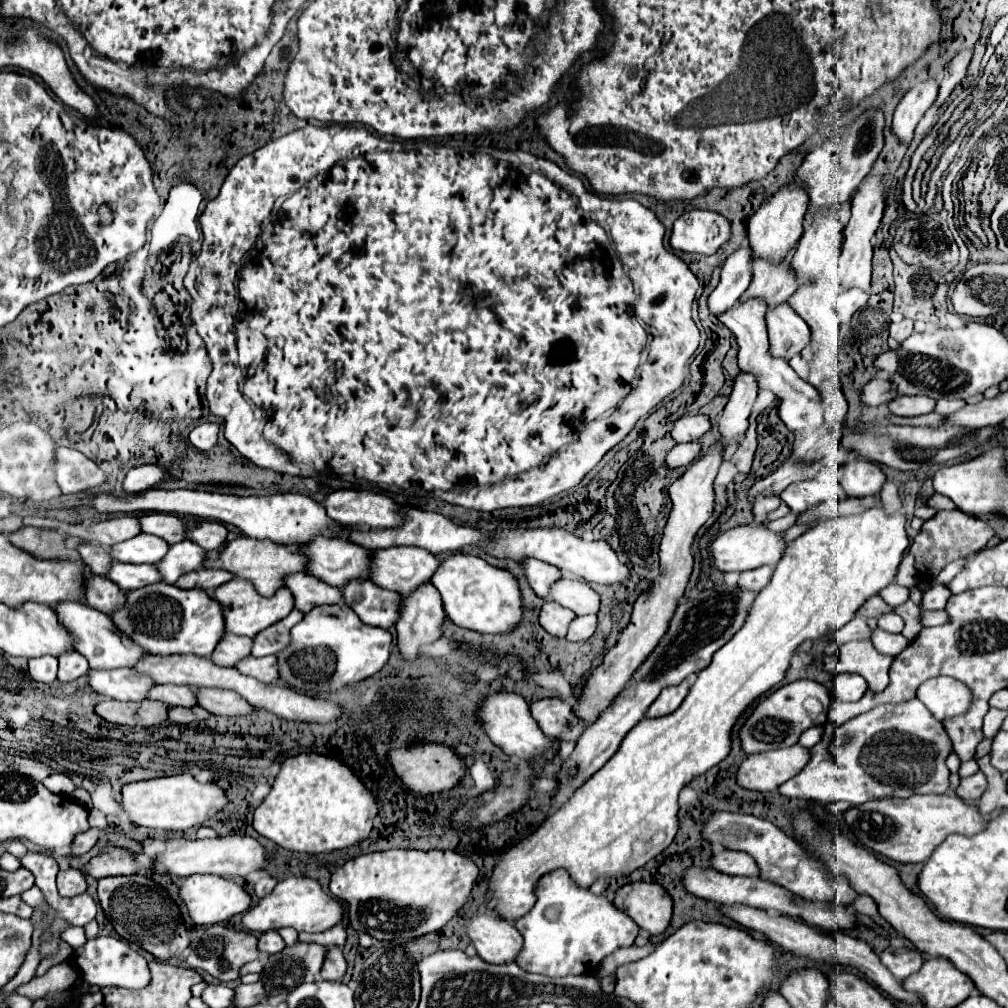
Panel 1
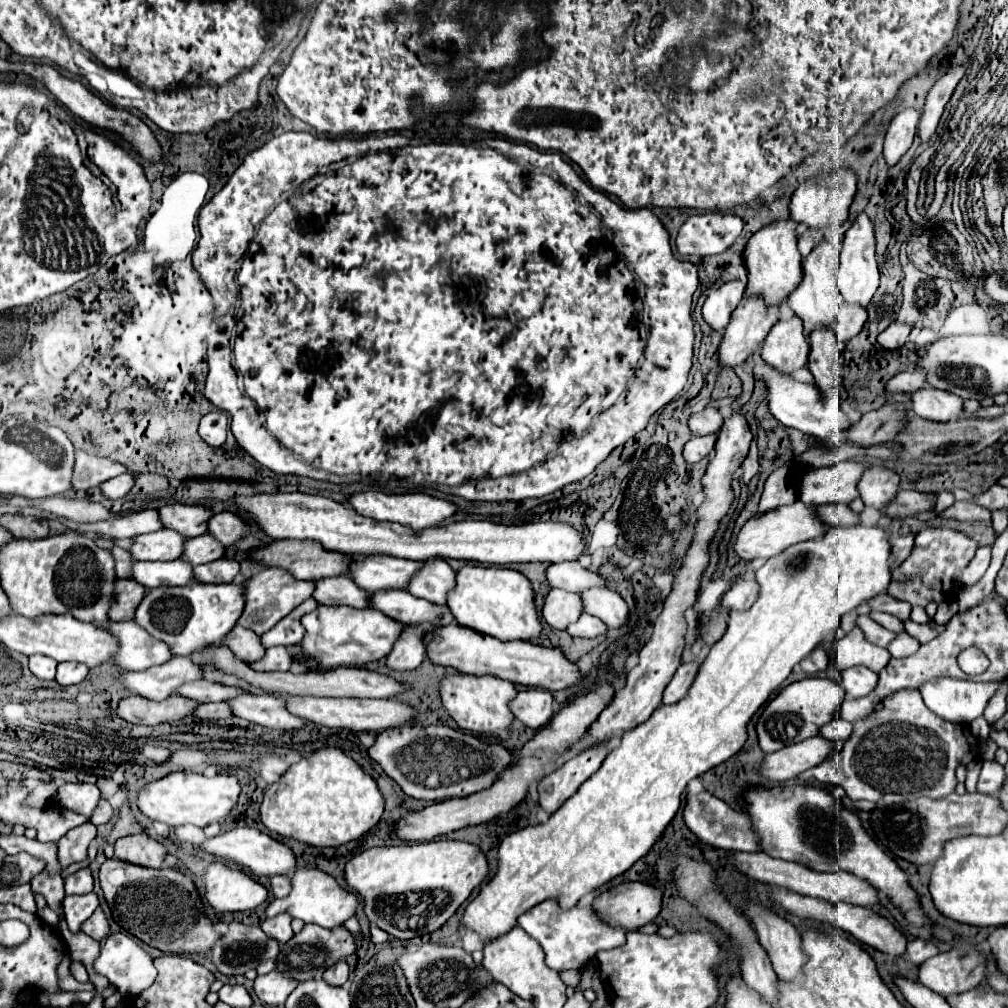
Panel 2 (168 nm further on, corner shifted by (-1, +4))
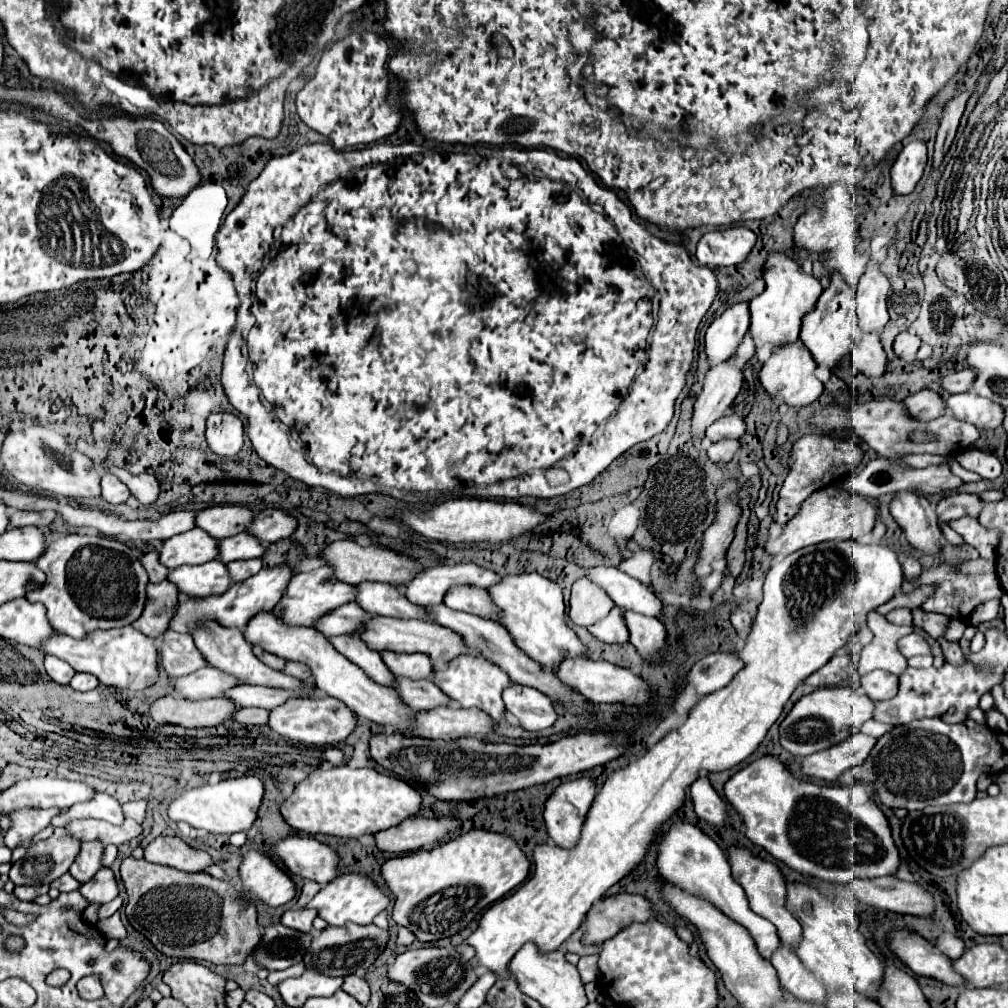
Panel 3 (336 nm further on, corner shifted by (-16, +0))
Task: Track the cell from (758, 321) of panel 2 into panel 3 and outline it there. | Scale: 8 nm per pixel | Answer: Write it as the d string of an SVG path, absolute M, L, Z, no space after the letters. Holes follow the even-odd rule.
M728 359L724 365L712 367L704 375L702 391L694 395L694 411L692 411L694 439L704 439L706 427L728 411L742 383L744 375L742 369L734 367L734 359Z

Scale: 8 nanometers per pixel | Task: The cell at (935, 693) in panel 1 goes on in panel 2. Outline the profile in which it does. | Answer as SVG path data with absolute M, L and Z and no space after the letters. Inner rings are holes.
M933 677L921 685L923 703L941 719L953 723L971 723L983 715L987 701L1001 683L975 683L955 677Z

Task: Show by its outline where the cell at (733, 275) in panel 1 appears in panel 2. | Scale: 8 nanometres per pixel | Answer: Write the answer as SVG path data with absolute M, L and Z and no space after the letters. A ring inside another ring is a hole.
M741 279L729 281L729 283L713 289L707 295L705 305L703 305L703 317L705 317L705 321L715 331L725 329L729 325L729 321L731 321L733 309L741 301L743 293L745 293L745 281L741 281Z

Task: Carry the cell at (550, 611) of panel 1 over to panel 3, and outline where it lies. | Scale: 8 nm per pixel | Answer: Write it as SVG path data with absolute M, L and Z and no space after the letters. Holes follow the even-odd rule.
M586 577L578 579L572 585L568 617L572 619L574 625L588 627L606 617L612 607L616 605L608 597L608 593L604 593L604 589L600 589L598 585L592 585L592 581L588 581Z

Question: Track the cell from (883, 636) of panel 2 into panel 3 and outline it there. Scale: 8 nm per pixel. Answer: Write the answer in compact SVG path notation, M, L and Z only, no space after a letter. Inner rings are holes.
M906 635L906 637L902 637L900 643L898 643L898 649L906 659L910 659L914 655L930 655L932 653L930 645L926 643L926 639L922 635Z

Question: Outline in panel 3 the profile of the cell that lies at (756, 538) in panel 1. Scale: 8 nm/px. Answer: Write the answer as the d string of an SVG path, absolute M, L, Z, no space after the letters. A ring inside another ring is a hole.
M828 485L816 493L812 493L804 503L800 513L784 525L784 531L780 537L770 539L764 549L772 555L780 553L784 549L784 555L790 555L802 547L816 545L822 541L846 541L846 539L860 539L866 533L870 533L876 525L876 505L874 501L868 501L864 497L856 497L854 493L844 493L838 485Z

